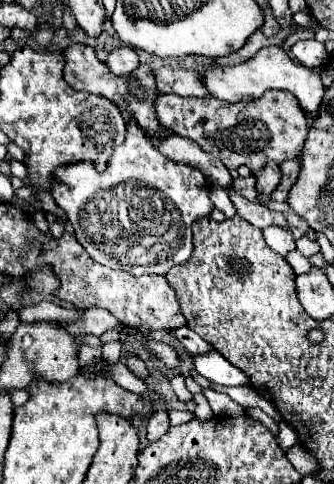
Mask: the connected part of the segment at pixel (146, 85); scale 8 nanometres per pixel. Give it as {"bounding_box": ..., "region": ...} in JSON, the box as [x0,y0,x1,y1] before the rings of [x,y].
{"bounding_box":[63,44,173,140],"region":[[[73,44],[63,54],[65,54],[65,82],[71,88],[91,92],[91,94],[101,94],[101,96],[109,98],[115,106],[119,106],[121,110],[133,112],[133,118],[137,120],[137,124],[149,136],[155,136],[155,138],[163,140],[163,138],[169,138],[173,134],[171,130],[161,126],[161,122],[157,120],[155,98],[159,96],[159,90],[157,90],[157,84],[155,84],[155,72],[147,64],[141,64],[129,76],[115,76],[101,60],[97,60],[95,50],[91,46],[87,46],[87,44]]]}

